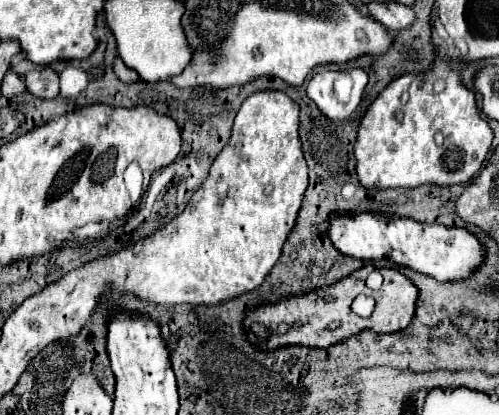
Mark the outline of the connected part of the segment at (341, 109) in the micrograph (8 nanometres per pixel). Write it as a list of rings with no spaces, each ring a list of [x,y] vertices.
[[[318,68],[318,72],[314,72],[308,80],[306,94],[328,120],[344,122],[360,106],[366,84],[368,72],[362,68],[352,68],[346,72]]]

